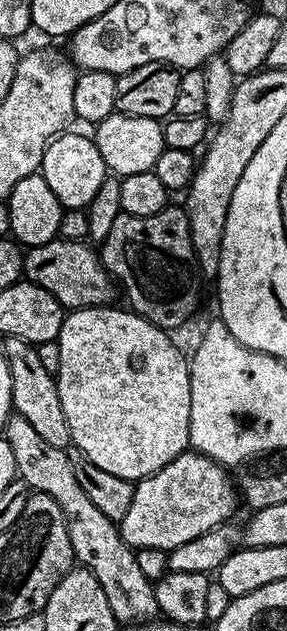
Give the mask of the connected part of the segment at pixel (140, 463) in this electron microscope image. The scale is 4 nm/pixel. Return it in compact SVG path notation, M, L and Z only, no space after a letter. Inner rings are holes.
M116 304L102 306L83 306L81 310L74 310L64 315L64 323L60 329L60 367L54 375L58 388L58 400L62 400L62 412L66 412L66 424L72 433L72 441L75 449L80 450L98 468L106 468L106 472L114 472L114 476L139 480L158 472L170 460L174 460L185 450L189 449L190 443L190 369L189 359L178 347L172 343L173 335L167 330L162 330L150 320L146 320L141 314L133 314L131 309L119 310Z

